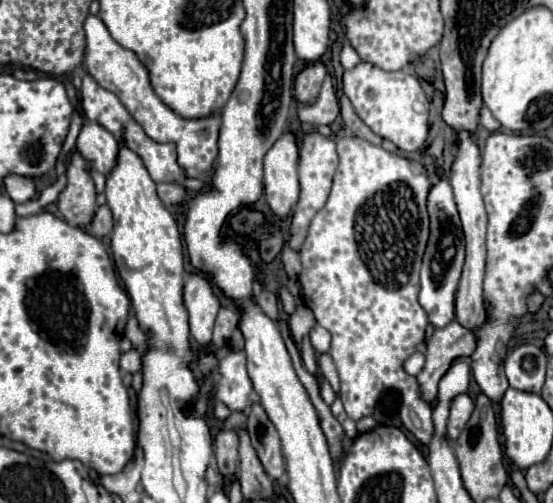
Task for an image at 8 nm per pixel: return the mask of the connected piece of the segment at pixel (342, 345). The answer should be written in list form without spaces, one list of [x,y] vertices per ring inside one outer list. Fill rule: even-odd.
[[[345,136],[341,140],[337,140],[337,154],[339,154],[339,166],[337,166],[337,172],[333,176],[333,188],[331,188],[331,194],[329,194],[329,200],[327,204],[315,214],[311,226],[309,226],[309,234],[305,238],[305,244],[301,248],[301,264],[303,264],[303,270],[299,274],[299,282],[301,282],[301,288],[303,288],[303,302],[305,306],[315,314],[315,320],[317,324],[321,324],[325,330],[331,332],[331,358],[335,360],[337,364],[337,372],[339,372],[339,380],[341,380],[341,402],[343,402],[343,408],[347,412],[347,416],[351,420],[357,418],[363,418],[363,416],[371,416],[371,396],[379,396],[383,390],[399,390],[401,392],[401,422],[403,426],[415,434],[417,440],[421,440],[423,444],[429,444],[431,436],[433,436],[433,420],[431,420],[431,404],[423,400],[421,396],[421,390],[419,390],[419,384],[417,384],[417,378],[415,376],[409,376],[405,370],[403,370],[403,362],[417,350],[417,346],[423,342],[425,338],[425,328],[429,324],[429,318],[425,316],[425,310],[421,308],[419,300],[417,300],[417,294],[419,294],[419,268],[421,268],[421,256],[425,252],[425,244],[427,244],[427,238],[429,238],[429,216],[427,216],[427,208],[425,208],[425,202],[427,202],[427,194],[429,194],[429,188],[431,188],[431,180],[427,178],[427,172],[425,168],[415,162],[415,160],[407,160],[399,154],[391,154],[387,150],[383,150],[381,146],[373,146],[369,144],[367,140],[363,138],[355,138],[355,136]]]

